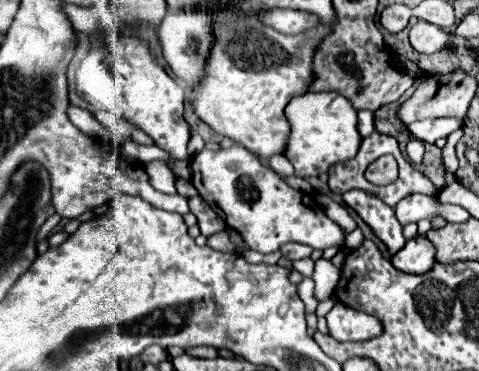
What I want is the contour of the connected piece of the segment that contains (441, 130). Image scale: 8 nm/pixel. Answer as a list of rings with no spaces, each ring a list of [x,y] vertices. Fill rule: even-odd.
[[[439,118],[439,120],[423,120],[423,122],[413,122],[409,124],[409,132],[427,142],[427,144],[435,144],[437,138],[445,138],[449,136],[453,130],[461,128],[461,120],[455,118]]]

